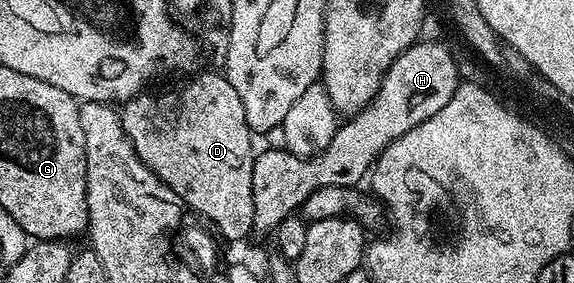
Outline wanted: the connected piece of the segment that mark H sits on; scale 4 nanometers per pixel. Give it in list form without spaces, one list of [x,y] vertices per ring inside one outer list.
[[[418,41],[408,47],[393,62],[391,69],[387,69],[387,73],[379,85],[379,93],[375,93],[373,100],[358,115],[348,116],[338,126],[335,137],[331,141],[331,145],[327,145],[327,149],[308,157],[296,155],[275,146],[270,146],[269,151],[258,150],[251,169],[251,193],[255,201],[254,232],[276,232],[277,226],[287,216],[300,212],[301,206],[307,201],[307,197],[311,197],[311,193],[315,193],[315,189],[357,187],[360,184],[360,179],[364,175],[366,178],[372,172],[374,163],[381,158],[387,145],[391,145],[399,137],[403,137],[403,133],[411,133],[411,129],[415,129],[415,125],[423,125],[423,121],[427,121],[427,117],[435,117],[435,113],[439,113],[439,109],[443,109],[443,105],[447,105],[447,101],[451,101],[459,82],[457,63],[453,60],[452,53],[443,44],[444,42],[441,41]]]

